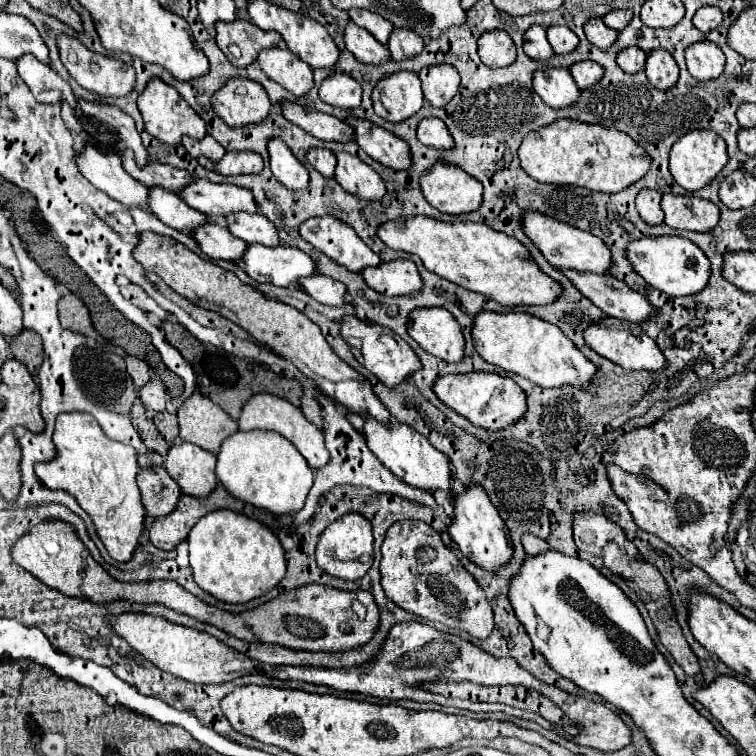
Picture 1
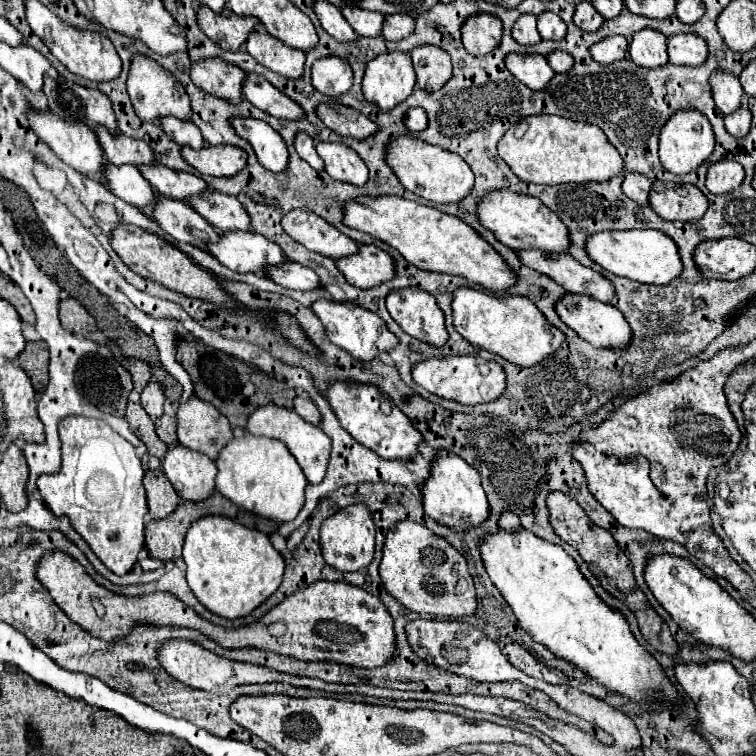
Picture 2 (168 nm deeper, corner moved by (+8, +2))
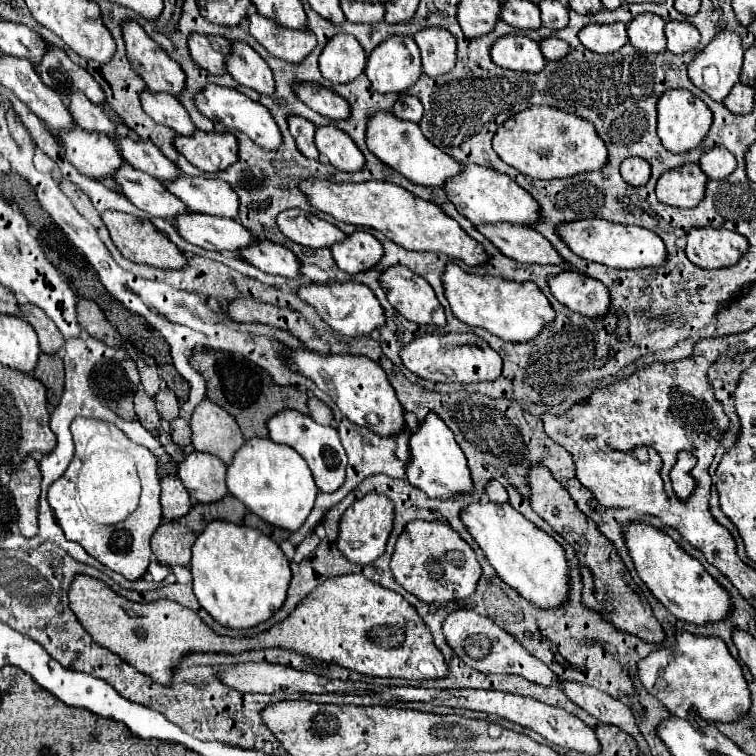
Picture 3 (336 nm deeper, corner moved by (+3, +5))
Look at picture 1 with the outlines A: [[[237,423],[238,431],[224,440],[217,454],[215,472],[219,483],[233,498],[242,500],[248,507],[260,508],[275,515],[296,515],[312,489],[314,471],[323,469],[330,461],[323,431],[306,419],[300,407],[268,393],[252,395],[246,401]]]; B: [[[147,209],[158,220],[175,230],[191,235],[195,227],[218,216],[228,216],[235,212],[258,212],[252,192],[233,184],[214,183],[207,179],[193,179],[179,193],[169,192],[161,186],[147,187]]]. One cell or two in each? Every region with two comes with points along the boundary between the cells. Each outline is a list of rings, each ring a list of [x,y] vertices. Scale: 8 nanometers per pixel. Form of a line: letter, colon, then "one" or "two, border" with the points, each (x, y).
A: two, border (238, 429), (245, 432), (260, 429), (262, 431), (278, 433), (296, 449), (314, 470)
B: two, border (179, 193), (179, 197), (184, 202), (203, 213), (208, 219)

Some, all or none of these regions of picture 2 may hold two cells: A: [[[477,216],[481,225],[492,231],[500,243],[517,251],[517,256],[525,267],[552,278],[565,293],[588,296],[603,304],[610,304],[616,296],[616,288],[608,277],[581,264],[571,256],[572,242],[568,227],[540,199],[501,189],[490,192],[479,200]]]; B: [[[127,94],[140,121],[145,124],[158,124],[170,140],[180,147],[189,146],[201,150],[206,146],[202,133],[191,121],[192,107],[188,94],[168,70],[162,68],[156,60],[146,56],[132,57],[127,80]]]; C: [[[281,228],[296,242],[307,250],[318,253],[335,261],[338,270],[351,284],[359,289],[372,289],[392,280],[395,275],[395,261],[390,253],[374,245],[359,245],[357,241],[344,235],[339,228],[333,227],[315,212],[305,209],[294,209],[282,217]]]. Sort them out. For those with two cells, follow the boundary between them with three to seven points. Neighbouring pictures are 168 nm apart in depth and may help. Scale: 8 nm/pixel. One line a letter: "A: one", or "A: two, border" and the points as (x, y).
A: two, border (516, 250), (535, 248), (551, 254), (569, 253)
B: two, border (190, 121), (166, 115), (160, 121), (160, 124)
C: two, border (359, 245), (356, 253), (335, 261)

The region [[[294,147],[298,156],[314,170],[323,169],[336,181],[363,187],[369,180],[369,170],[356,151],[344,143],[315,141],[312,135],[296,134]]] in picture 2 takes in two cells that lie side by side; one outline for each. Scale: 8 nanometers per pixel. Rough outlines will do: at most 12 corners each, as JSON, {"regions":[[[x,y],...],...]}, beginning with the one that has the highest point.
{"regions":[[[296,134],[298,156],[314,170],[322,171],[324,161],[316,152],[312,135]],[[317,141],[334,180],[363,187],[369,170],[344,143]]]}

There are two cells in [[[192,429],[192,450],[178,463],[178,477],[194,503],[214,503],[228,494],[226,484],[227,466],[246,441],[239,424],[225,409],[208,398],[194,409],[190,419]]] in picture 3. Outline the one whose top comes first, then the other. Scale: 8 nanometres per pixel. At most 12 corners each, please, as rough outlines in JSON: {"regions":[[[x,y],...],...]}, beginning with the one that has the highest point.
{"regions":[[[208,398],[190,419],[192,450],[228,466],[246,441]],[[191,450],[178,477],[194,503],[228,494],[227,466]]]}

